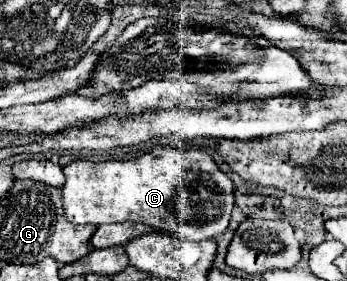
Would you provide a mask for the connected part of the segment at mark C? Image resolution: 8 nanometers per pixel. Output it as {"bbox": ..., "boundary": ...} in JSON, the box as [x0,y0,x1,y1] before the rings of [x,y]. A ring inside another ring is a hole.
{"bbox":[63,149,233,239],"boundary":[[[153,149],[129,161],[73,161],[63,167],[65,215],[73,223],[143,223],[181,239],[211,239],[229,225],[233,183],[203,151]],[[201,225],[201,227],[197,227]]]}

